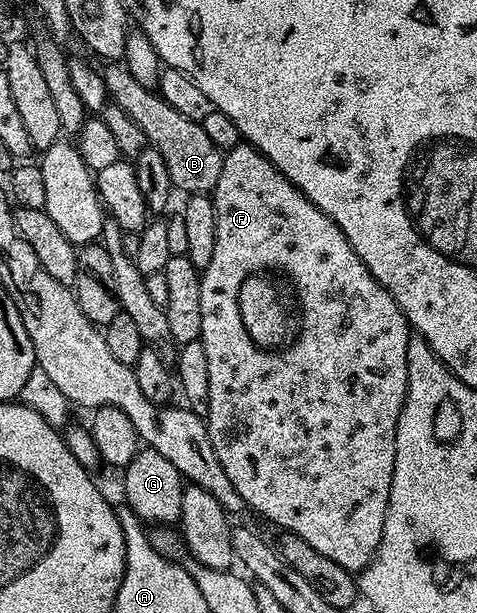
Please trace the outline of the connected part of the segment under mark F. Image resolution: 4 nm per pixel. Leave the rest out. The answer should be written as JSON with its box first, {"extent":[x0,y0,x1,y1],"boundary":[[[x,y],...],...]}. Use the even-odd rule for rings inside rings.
{"extent":[199,143,413,571],"boundary":[[[240,143],[226,150],[223,153],[221,179],[217,179],[213,190],[213,200],[215,210],[217,211],[217,244],[213,247],[213,259],[209,259],[209,267],[201,270],[199,278],[201,283],[201,335],[199,336],[199,341],[205,347],[205,359],[209,359],[209,407],[205,414],[205,420],[207,430],[209,431],[209,439],[213,443],[213,451],[217,451],[217,459],[221,463],[225,475],[229,475],[229,483],[233,483],[233,487],[241,495],[244,506],[248,510],[252,509],[253,512],[260,513],[265,520],[272,521],[275,525],[280,525],[280,530],[301,535],[301,539],[305,539],[305,543],[309,543],[309,547],[317,547],[317,551],[321,551],[321,555],[325,555],[329,559],[333,559],[333,563],[341,563],[341,567],[352,571],[361,571],[375,557],[377,547],[381,543],[381,531],[385,527],[385,515],[387,514],[389,491],[393,483],[393,467],[395,466],[397,419],[401,415],[401,407],[407,398],[407,348],[409,347],[409,339],[413,335],[413,330],[407,324],[407,317],[401,311],[401,307],[397,307],[393,295],[389,295],[389,291],[385,291],[385,287],[381,283],[377,283],[377,279],[371,274],[369,267],[365,267],[365,263],[361,263],[357,251],[353,251],[353,247],[349,243],[347,236],[341,231],[341,227],[337,227],[337,223],[333,219],[329,219],[329,215],[325,215],[325,211],[321,211],[316,207],[300,189],[296,189],[292,181],[285,179],[285,175],[281,171],[277,171],[277,167],[273,167],[273,163],[264,153],[260,153],[259,150],[246,143]],[[266,269],[276,269],[277,272],[284,273],[291,280],[291,285],[295,288],[296,295],[299,296],[299,309],[303,312],[303,330],[300,331],[299,338],[295,342],[292,340],[290,344],[280,348],[278,351],[272,351],[270,348],[255,345],[253,339],[246,333],[246,329],[242,325],[241,311],[238,307],[238,293],[241,291],[242,284],[245,283],[247,277],[255,274],[266,274],[269,271]]]}

